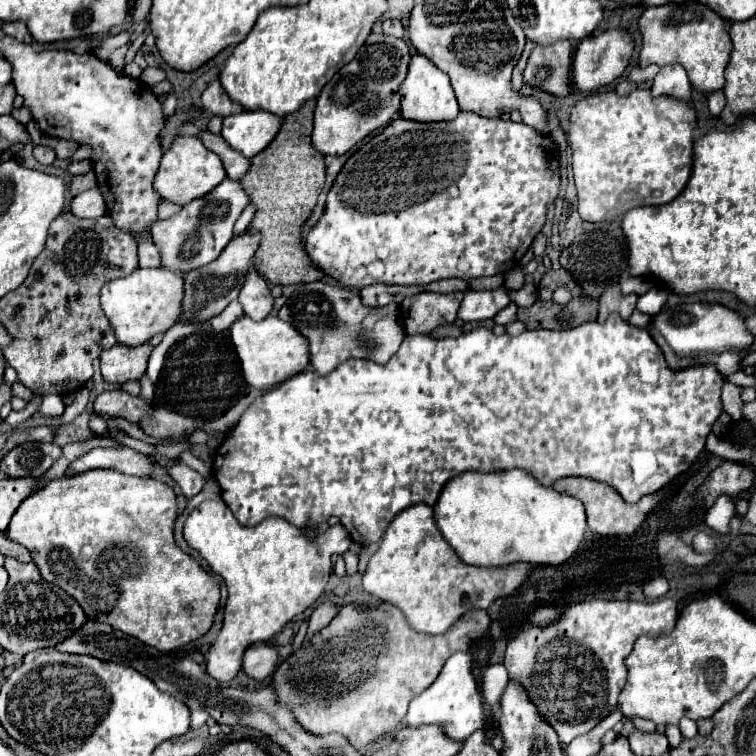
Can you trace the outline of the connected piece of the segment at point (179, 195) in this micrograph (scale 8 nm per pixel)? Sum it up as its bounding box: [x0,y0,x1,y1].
[154,136,226,204]

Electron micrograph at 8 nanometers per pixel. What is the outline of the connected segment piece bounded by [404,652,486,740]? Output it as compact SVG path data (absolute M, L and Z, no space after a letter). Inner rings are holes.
M458 652L452 658L448 658L436 682L422 694L414 696L408 714L404 716L404 722L408 726L444 724L446 736L450 736L452 740L466 740L474 730L486 726L480 686L472 672L472 656L468 652Z

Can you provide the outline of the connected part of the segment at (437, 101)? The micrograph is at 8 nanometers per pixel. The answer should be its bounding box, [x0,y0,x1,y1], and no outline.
[400,54,460,122]

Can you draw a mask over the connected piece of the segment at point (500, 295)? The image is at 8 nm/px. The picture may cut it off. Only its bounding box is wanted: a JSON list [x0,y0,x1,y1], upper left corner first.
[458,286,510,322]

